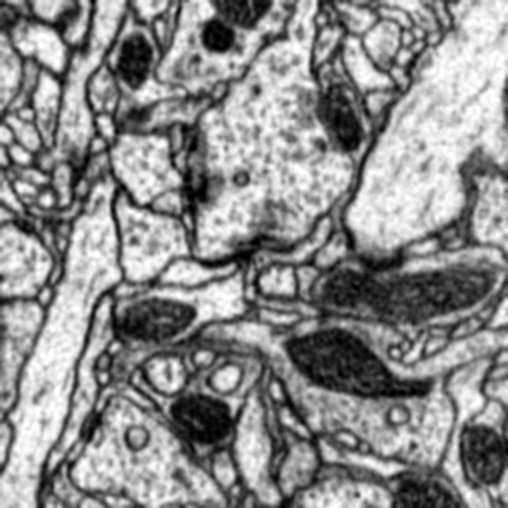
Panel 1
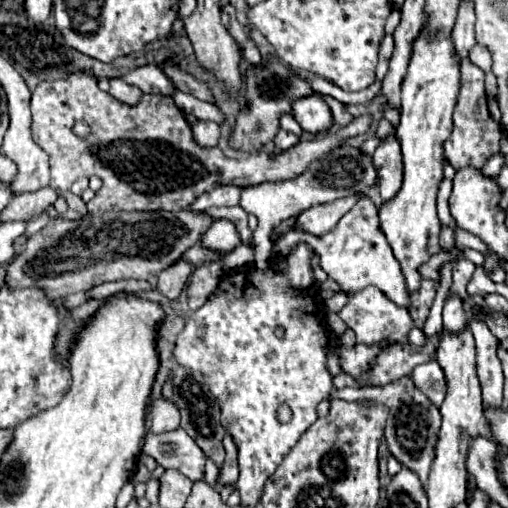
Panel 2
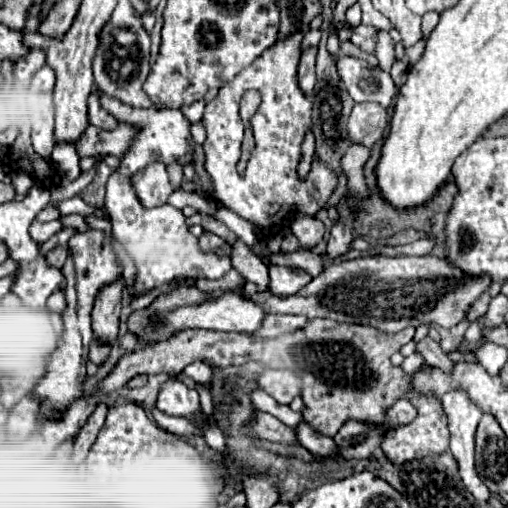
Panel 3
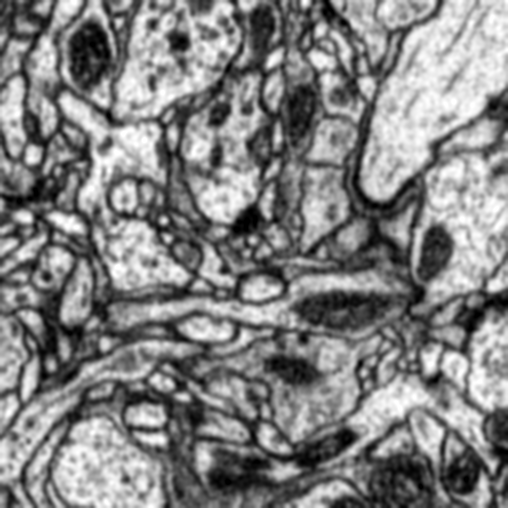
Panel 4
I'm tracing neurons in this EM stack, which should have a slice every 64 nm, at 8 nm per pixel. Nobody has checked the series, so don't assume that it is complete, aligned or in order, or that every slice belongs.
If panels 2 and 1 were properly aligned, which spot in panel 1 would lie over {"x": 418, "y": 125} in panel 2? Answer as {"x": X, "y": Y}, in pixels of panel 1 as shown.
{"x": 68, "y": 348}

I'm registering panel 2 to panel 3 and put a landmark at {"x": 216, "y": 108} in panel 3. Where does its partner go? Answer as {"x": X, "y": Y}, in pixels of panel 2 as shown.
{"x": 314, "y": 400}

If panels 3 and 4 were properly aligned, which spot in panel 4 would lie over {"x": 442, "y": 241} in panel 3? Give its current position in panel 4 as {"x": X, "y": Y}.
{"x": 410, "y": 252}

